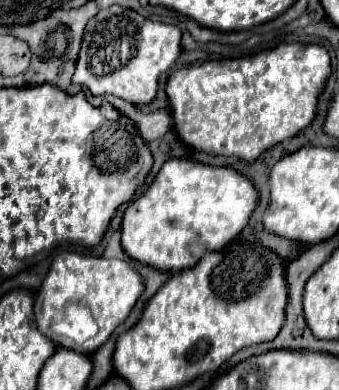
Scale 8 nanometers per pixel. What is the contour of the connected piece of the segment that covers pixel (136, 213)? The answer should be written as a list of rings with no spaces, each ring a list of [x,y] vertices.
[[[172,158],[164,162],[150,188],[124,210],[122,248],[130,258],[158,270],[178,272],[184,268],[192,268],[192,264],[196,264],[206,252],[224,248],[230,240],[234,240],[240,234],[240,230],[248,224],[248,218],[256,208],[256,202],[258,190],[244,174],[238,174],[228,166],[216,168],[184,158]]]

